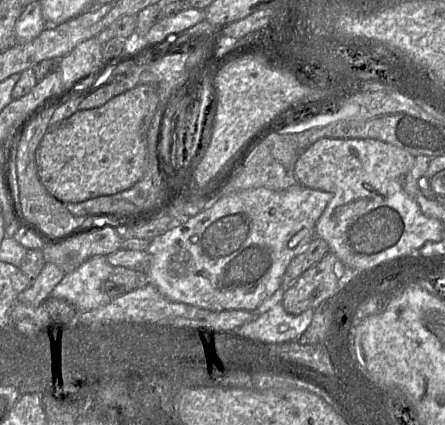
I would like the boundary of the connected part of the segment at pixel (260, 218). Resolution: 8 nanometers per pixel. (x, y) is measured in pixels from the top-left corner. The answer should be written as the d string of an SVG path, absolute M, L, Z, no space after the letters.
M296 184L284 190L247 189L213 200L185 223L149 240L147 282L174 302L211 311L255 311L282 287L288 265L315 237L316 222L332 197L332 193Z

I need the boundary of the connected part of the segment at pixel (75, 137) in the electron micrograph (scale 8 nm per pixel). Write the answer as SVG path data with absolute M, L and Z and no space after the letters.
M137 85L102 106L77 110L73 115L50 127L36 150L37 172L46 190L62 203L78 203L130 189L147 169L147 133L158 105L156 86Z

